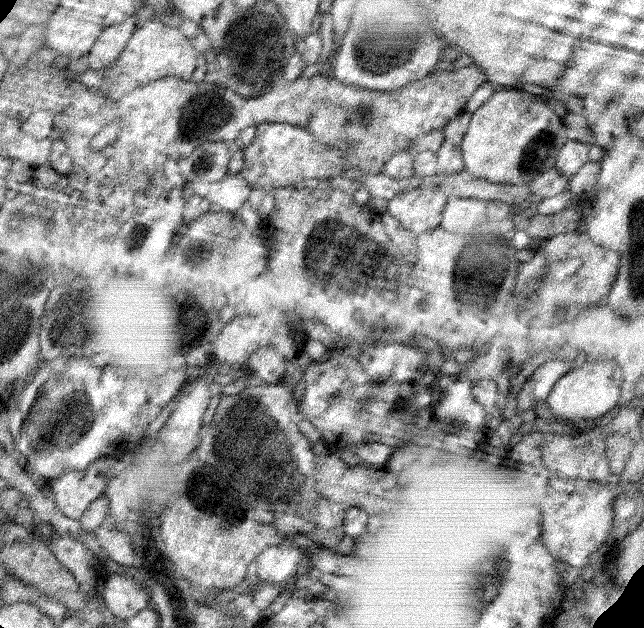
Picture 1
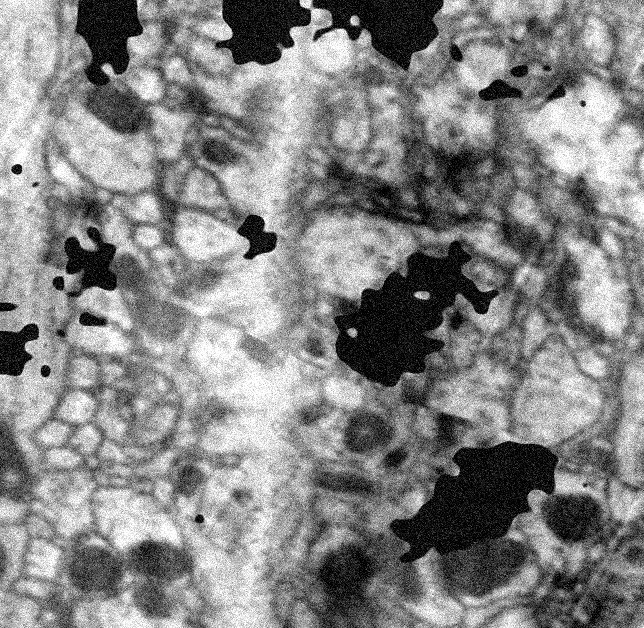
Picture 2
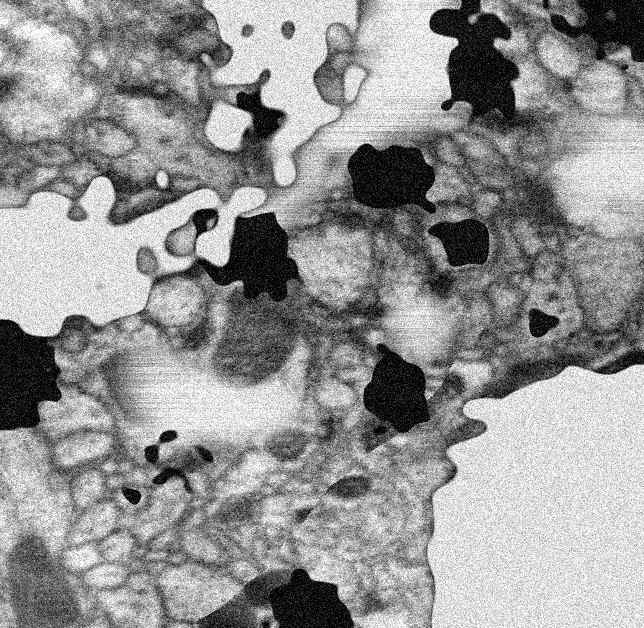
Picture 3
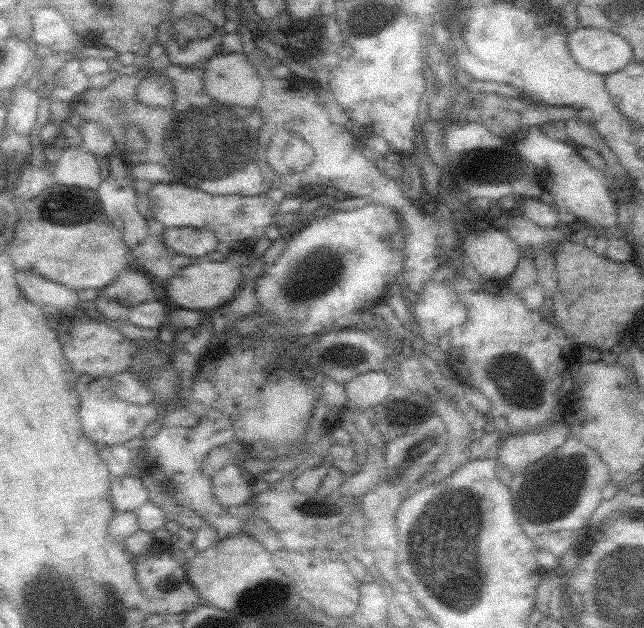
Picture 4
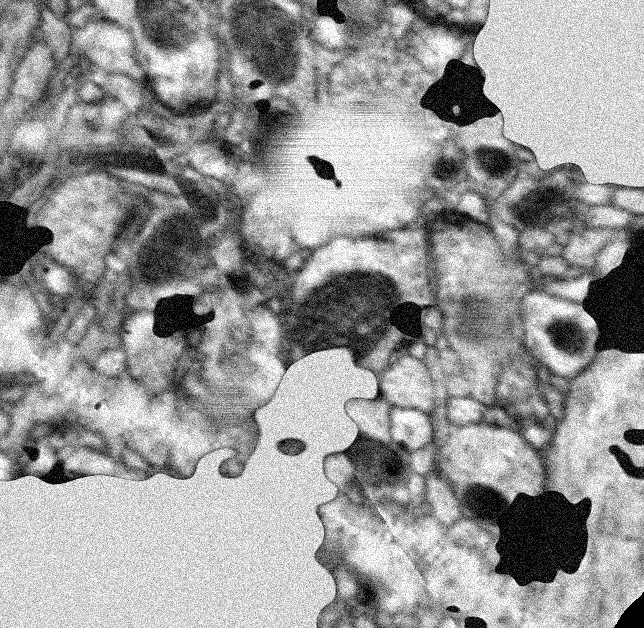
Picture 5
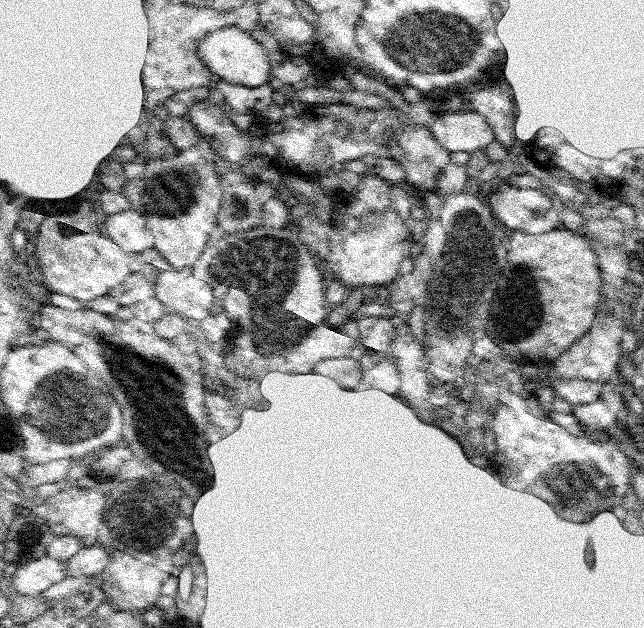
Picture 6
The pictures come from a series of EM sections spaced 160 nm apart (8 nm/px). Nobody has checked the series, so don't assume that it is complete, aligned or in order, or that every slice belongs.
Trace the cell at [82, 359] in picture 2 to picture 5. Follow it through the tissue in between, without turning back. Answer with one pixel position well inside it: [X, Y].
[582, 245]

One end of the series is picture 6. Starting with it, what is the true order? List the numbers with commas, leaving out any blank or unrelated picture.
6, 1, 5, 3, 2, 4

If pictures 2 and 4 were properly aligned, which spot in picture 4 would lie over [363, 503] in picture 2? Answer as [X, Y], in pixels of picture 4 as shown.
[427, 477]

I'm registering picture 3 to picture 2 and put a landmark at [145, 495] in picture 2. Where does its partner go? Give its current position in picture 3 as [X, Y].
[206, 563]

